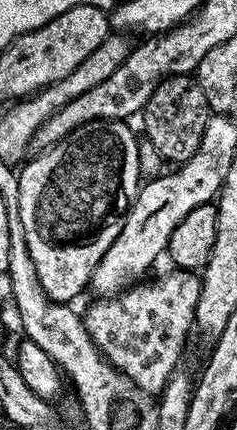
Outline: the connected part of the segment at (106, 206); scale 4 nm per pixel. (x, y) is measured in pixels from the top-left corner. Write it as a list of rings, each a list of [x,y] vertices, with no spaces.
[[[102,118],[101,120],[93,120],[89,124],[81,124],[81,128],[69,132],[56,146],[50,146],[48,150],[36,153],[34,155],[36,158],[32,162],[30,160],[24,161],[21,169],[18,171],[20,182],[20,218],[22,227],[25,230],[25,244],[28,245],[29,254],[33,256],[34,267],[37,268],[37,278],[41,280],[41,286],[45,288],[47,295],[55,302],[74,303],[74,298],[83,289],[86,291],[90,287],[91,277],[101,260],[101,256],[105,256],[109,246],[113,244],[118,234],[121,233],[127,211],[130,209],[135,197],[138,196],[141,187],[141,171],[139,168],[140,139],[138,137],[135,138],[134,132],[127,126],[130,125],[118,118]]]

